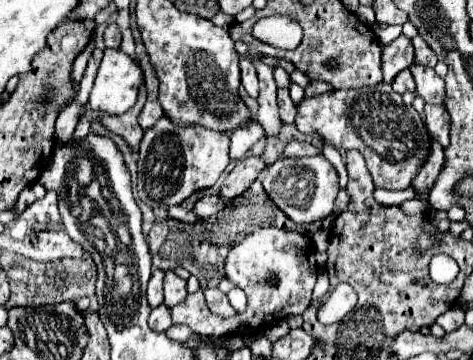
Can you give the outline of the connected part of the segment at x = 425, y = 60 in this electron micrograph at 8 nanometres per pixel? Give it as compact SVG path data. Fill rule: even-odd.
M417 35L417 37L413 37L413 39L411 39L411 43L413 43L413 49L415 49L415 61L417 61L419 65L435 67L437 57L435 57L433 49L423 41L423 37L421 37L421 35Z

